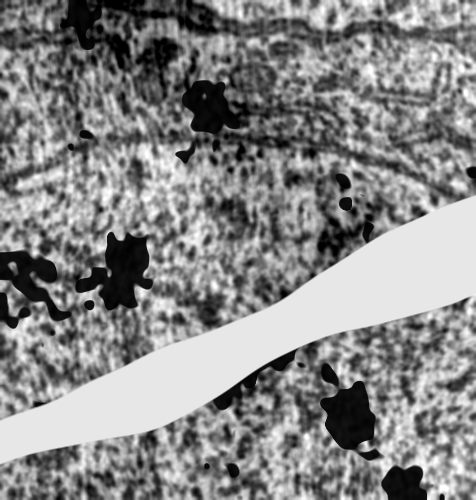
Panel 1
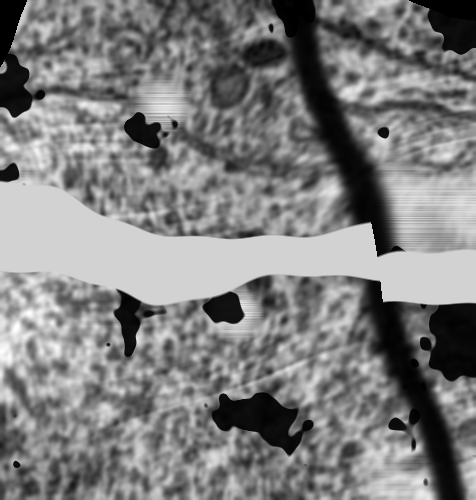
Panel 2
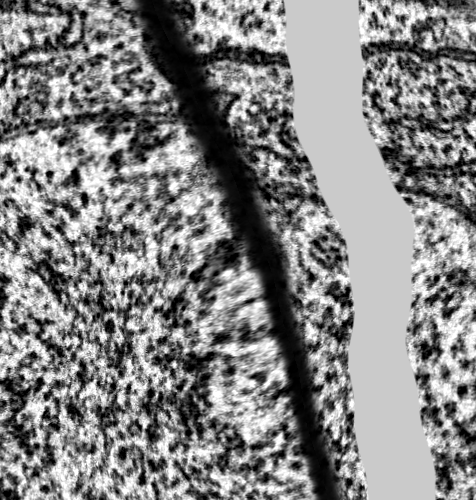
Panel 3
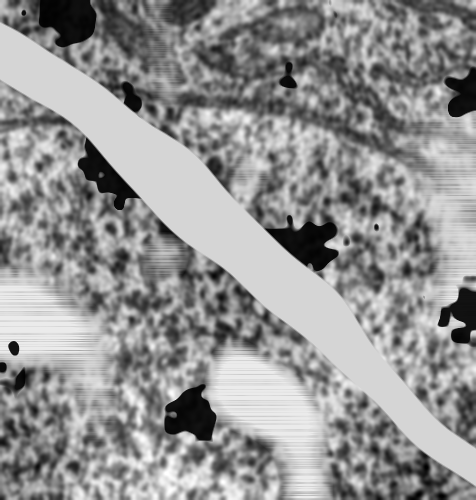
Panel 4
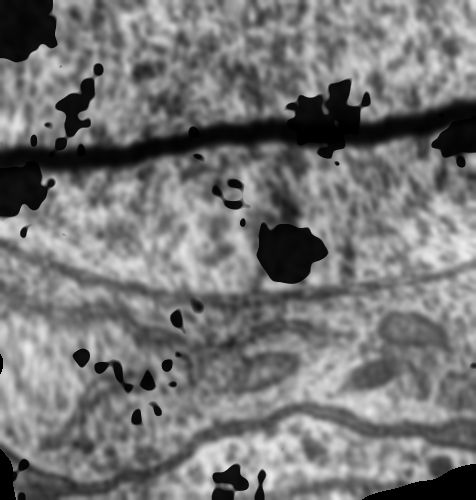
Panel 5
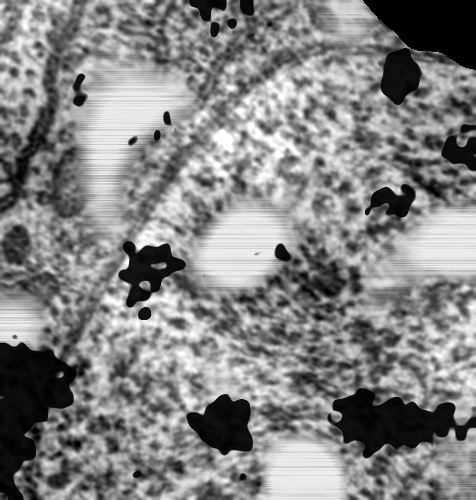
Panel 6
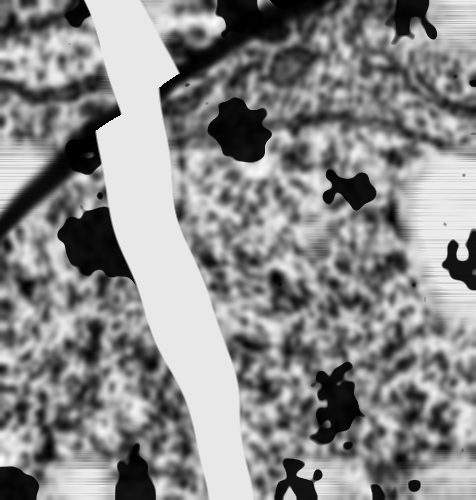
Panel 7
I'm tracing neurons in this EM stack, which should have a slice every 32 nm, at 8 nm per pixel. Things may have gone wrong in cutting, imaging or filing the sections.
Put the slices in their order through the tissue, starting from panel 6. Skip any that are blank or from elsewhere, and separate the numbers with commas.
6, 4, 5, 3, 7, 2, 1

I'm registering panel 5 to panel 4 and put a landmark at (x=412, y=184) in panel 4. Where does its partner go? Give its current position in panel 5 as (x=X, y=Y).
(x=74, y=255)

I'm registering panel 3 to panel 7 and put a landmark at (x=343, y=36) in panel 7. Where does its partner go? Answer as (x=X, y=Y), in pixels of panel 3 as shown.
(x=101, y=35)

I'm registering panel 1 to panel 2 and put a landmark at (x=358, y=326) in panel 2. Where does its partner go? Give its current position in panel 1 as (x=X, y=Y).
(x=327, y=220)

